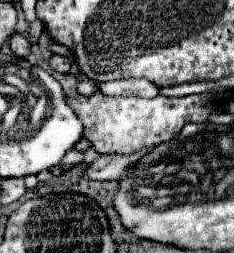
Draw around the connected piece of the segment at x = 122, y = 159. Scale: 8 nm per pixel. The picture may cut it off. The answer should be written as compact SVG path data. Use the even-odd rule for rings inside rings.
M139 150L139 154L131 154L131 156L97 156L93 162L87 164L83 178L89 180L119 180L119 174L123 174L123 170L127 170L127 166L131 166L131 162L139 160L147 150Z

